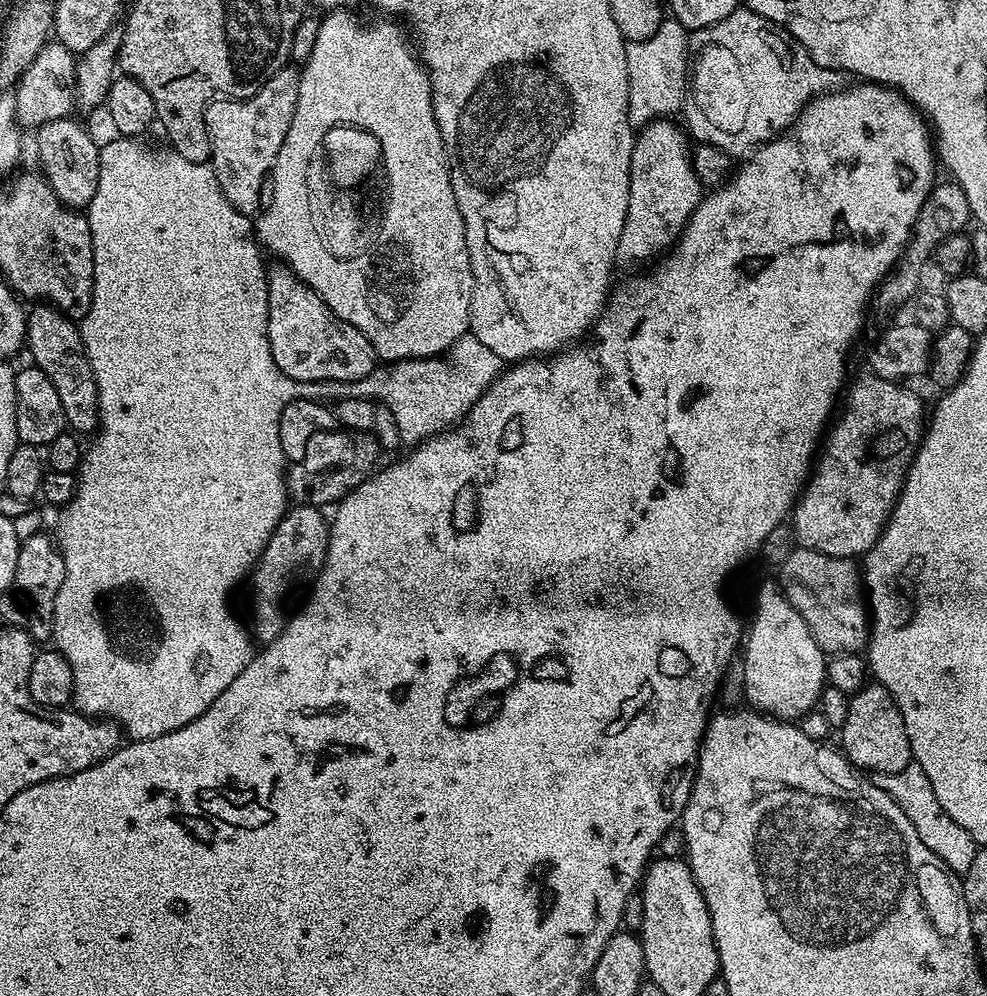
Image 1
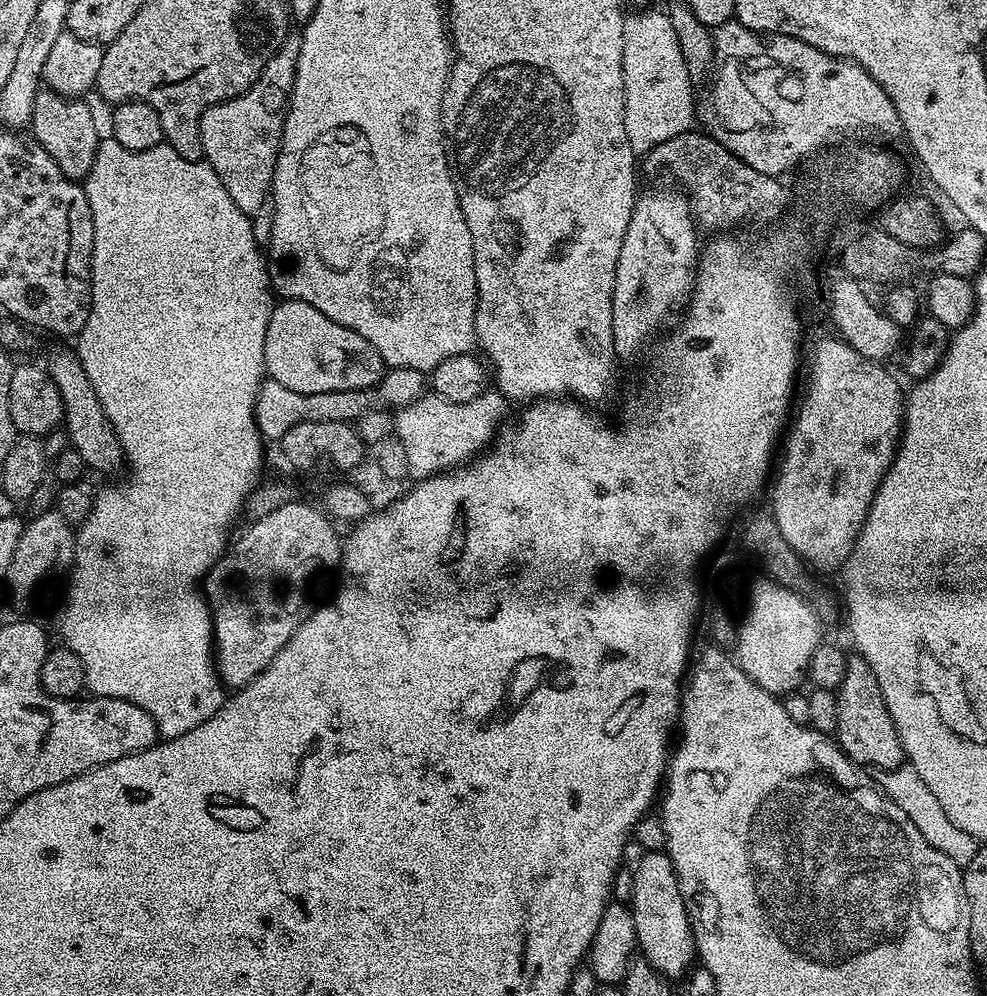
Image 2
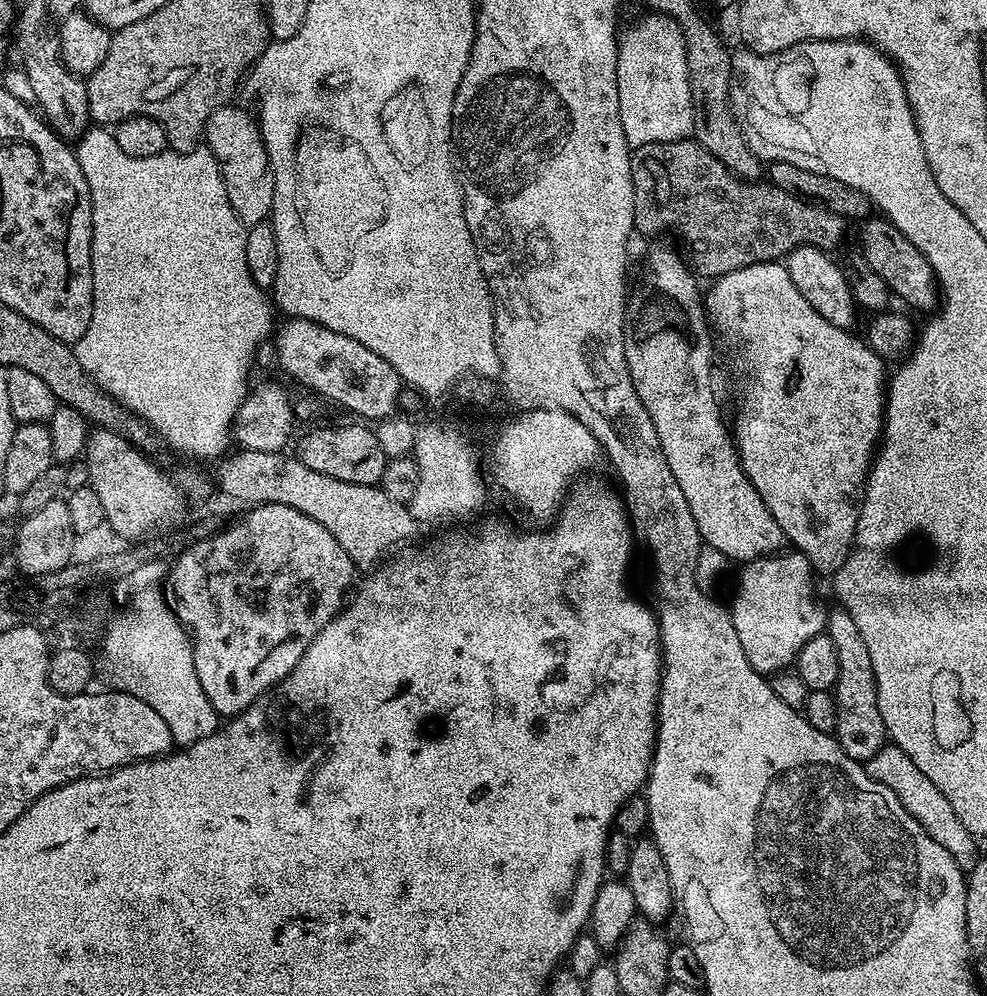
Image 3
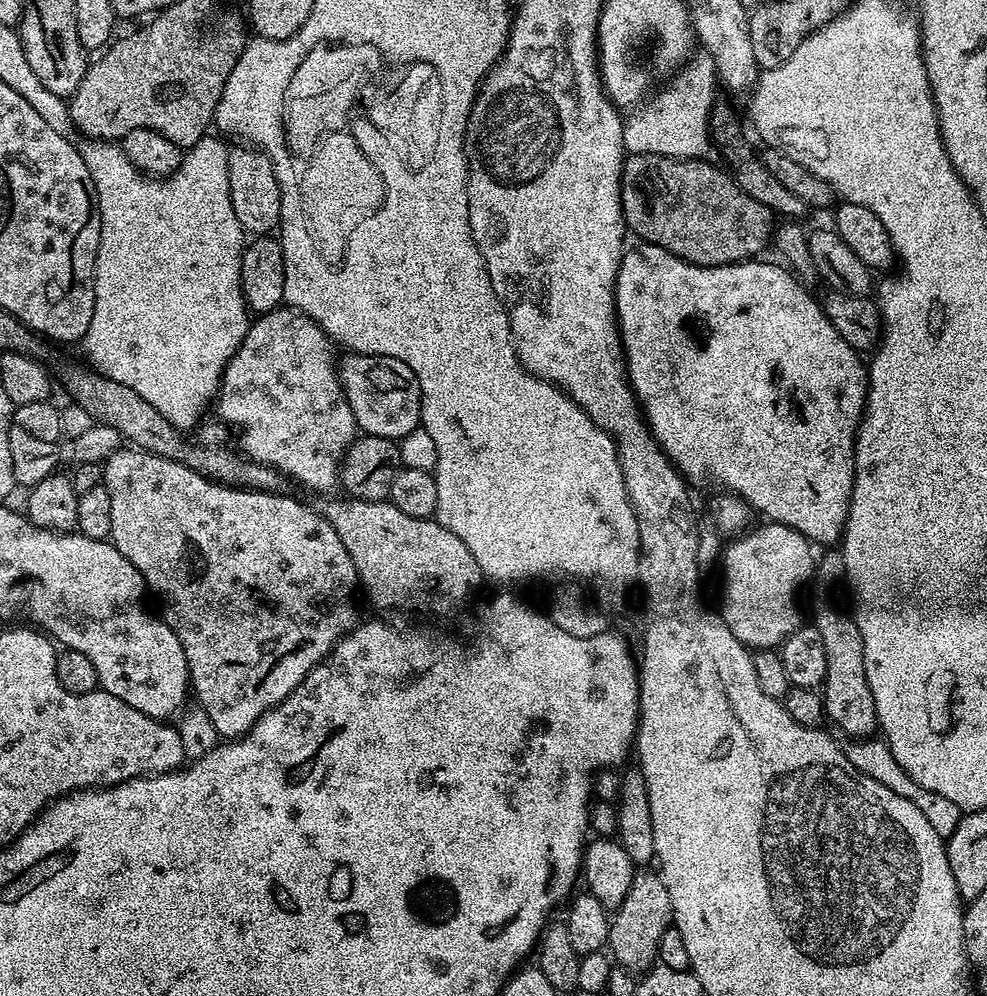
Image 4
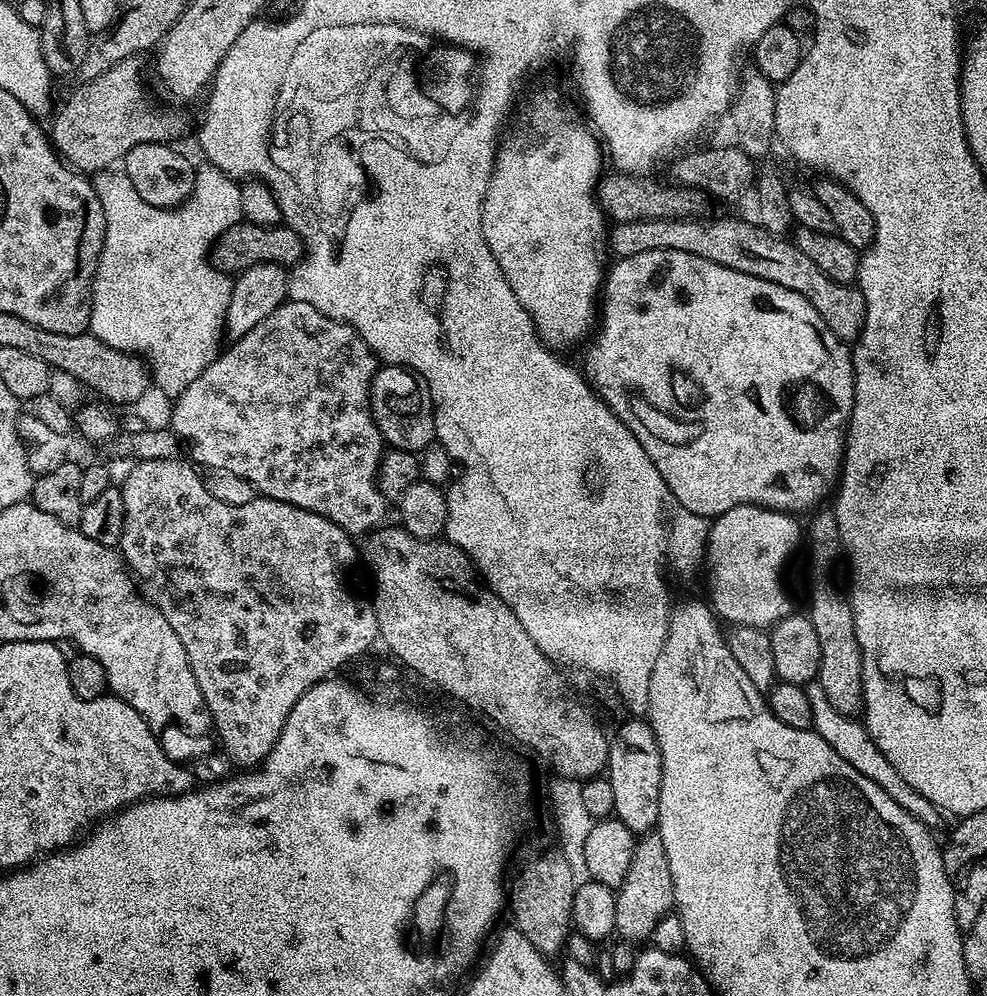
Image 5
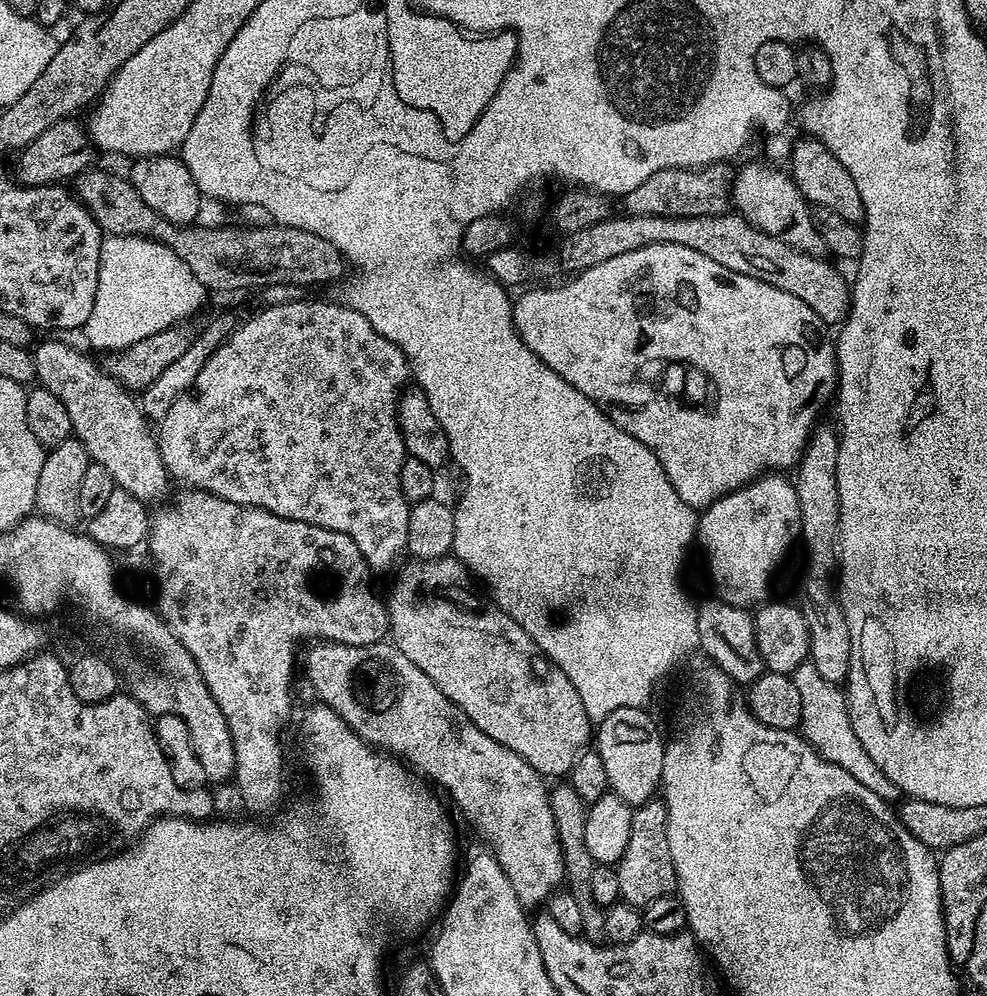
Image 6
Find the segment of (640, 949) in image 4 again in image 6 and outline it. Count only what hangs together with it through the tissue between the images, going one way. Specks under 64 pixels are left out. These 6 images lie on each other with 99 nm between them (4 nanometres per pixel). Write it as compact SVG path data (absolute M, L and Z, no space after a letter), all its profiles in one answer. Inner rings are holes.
M650 799L633 811L630 842L626 842L626 854L622 854L615 870L618 874L620 900L636 908L643 909L645 904L654 902L654 898L662 898L676 892L676 871L668 837L668 811L663 799Z

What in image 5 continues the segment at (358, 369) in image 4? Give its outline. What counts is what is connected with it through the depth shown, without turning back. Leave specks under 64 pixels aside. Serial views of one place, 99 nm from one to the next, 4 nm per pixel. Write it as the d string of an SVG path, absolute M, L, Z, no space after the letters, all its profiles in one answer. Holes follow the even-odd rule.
M384 364L377 367L370 386L368 406L372 410L378 430L384 436L385 445L403 452L419 454L436 440L430 390L426 382L411 368L404 368L401 364Z

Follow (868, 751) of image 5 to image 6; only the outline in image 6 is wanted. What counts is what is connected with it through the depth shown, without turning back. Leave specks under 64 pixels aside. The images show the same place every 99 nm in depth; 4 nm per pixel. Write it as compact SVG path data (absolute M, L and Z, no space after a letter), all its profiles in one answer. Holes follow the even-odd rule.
M805 662L798 666L798 670L793 672L792 681L794 686L798 686L798 694L802 697L802 718L800 719L799 731L810 747L818 753L822 759L834 762L834 766L842 766L846 774L853 778L858 778L866 790L874 790L878 798L889 802L896 802L901 799L902 793L886 774L878 767L878 762L866 754L866 749L862 747L862 742L858 742L858 734L854 734L854 726L850 722L848 713L848 701L845 693L837 685L826 682L818 670L814 670L811 662Z

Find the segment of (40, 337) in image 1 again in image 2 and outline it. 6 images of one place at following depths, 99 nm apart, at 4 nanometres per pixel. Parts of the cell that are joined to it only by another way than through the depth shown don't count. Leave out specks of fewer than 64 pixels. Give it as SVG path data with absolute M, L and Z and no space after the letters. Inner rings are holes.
M71 347L56 348L48 356L46 369L61 395L64 417L62 428L68 431L67 443L78 454L82 454L85 465L96 472L121 471L125 463L124 451L120 445L118 434L106 418L106 410L102 410L102 402L98 402L98 394L94 394L94 386L90 386L90 378L86 378L86 370L82 370L82 362Z

